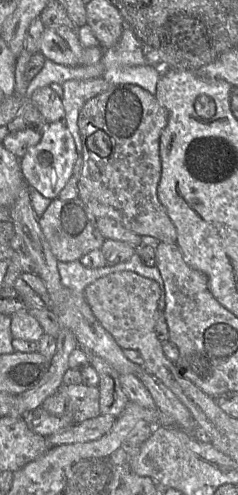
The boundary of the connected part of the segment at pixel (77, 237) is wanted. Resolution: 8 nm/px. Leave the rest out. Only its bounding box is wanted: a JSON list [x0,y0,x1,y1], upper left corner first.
[38,197,105,262]

